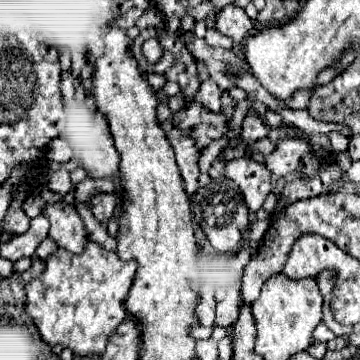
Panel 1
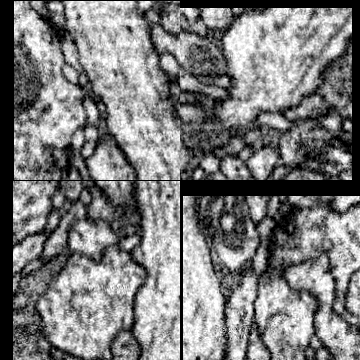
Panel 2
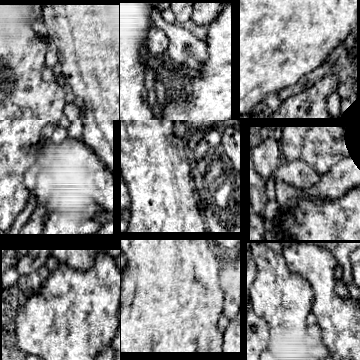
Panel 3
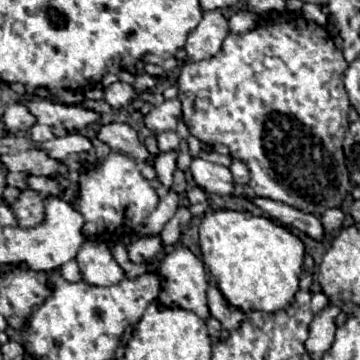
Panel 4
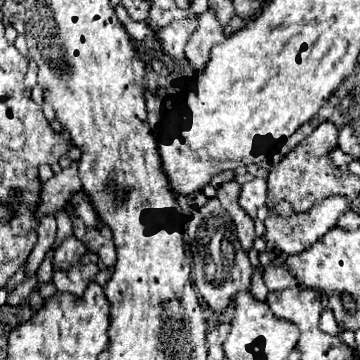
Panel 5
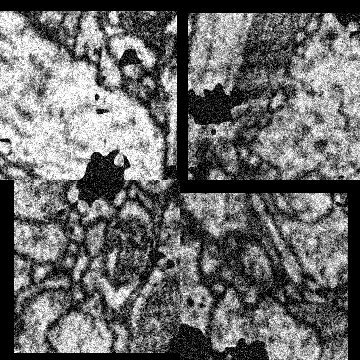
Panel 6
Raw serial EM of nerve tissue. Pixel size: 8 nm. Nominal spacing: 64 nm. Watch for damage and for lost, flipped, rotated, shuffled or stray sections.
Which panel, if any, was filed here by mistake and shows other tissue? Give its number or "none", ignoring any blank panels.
4

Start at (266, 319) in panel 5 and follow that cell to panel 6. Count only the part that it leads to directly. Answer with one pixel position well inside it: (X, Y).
(83, 340)

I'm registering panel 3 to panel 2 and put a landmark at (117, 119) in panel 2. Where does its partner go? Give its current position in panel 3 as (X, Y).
(95, 117)

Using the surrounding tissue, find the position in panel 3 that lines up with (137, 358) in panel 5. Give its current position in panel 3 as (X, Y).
(153, 319)

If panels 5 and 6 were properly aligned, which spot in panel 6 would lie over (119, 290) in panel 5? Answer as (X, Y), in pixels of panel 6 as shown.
(201, 294)

